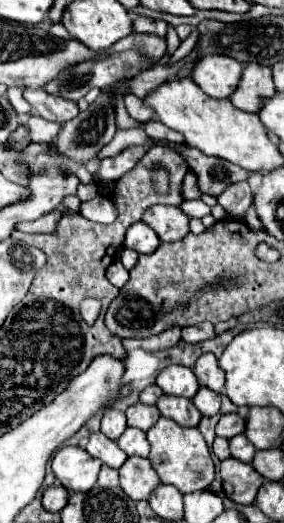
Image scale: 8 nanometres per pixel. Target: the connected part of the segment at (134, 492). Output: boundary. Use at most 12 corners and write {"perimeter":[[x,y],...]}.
{"perimeter":[[148,458],[120,468],[120,488],[134,502],[148,500],[160,478]]}

